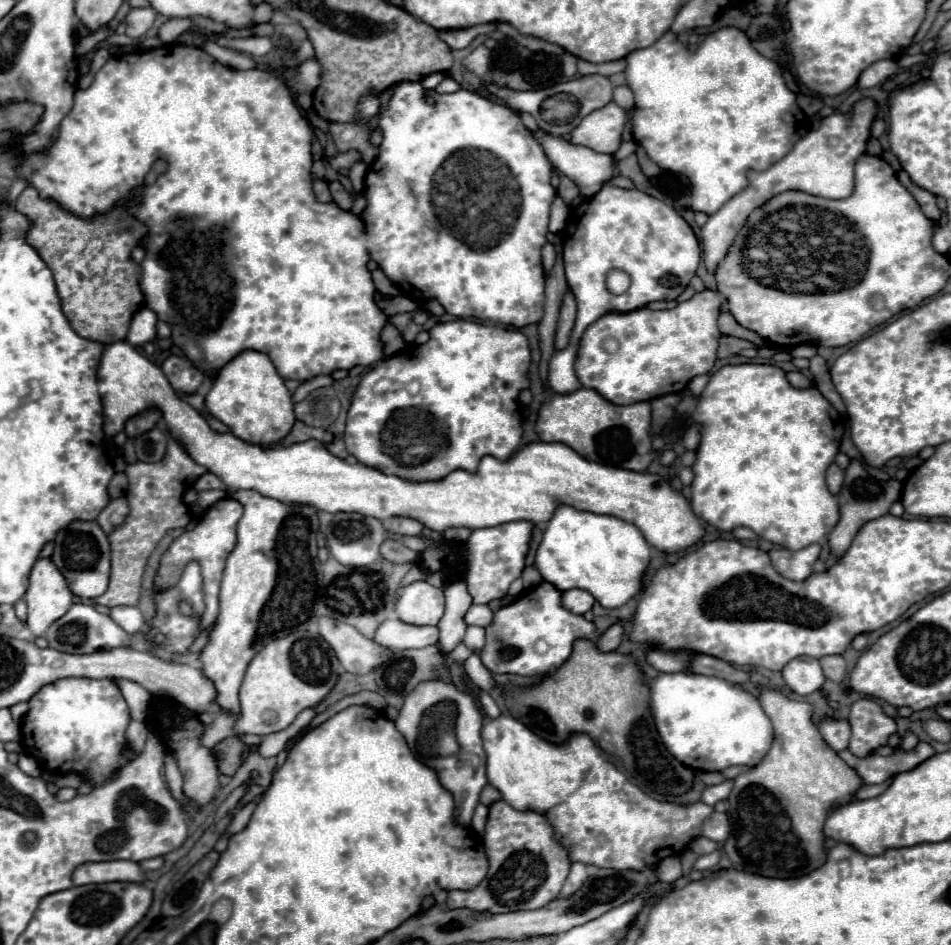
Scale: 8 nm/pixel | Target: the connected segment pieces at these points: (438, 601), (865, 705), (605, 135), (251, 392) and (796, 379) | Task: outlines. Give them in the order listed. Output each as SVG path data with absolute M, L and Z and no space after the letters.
M412 582L402 588L394 612L406 624L436 626L444 614L444 592L428 582Z
M862 698L852 704L850 710L852 738L848 750L856 756L866 756L874 748L884 746L888 738L896 732L896 724L888 718L882 708L868 698Z
M610 102L606 108L598 108L570 132L570 144L582 144L586 148L594 148L594 152L614 154L622 142L622 128L626 116L624 108Z
M242 352L216 374L206 396L206 408L214 418L224 422L234 436L246 440L246 444L262 444L266 448L280 444L296 422L284 380L278 376L270 358L260 352Z
M788 372L786 378L788 378L788 382L790 382L794 388L808 388L808 386L812 386L812 382L810 382L802 372Z

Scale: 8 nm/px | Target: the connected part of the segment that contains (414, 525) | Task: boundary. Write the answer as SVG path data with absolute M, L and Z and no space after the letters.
M390 518L386 524L392 534L400 534L400 536L416 536L424 528L420 522L412 518Z

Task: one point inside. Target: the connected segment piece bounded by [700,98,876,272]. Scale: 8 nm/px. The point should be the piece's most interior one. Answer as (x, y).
(821, 163)

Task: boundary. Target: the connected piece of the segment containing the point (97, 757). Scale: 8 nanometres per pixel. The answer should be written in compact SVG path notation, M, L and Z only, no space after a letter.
M62 678L46 684L30 698L30 710L20 726L24 754L42 762L54 772L76 772L92 786L106 784L118 768L130 760L126 756L126 728L130 724L128 706L112 680Z

